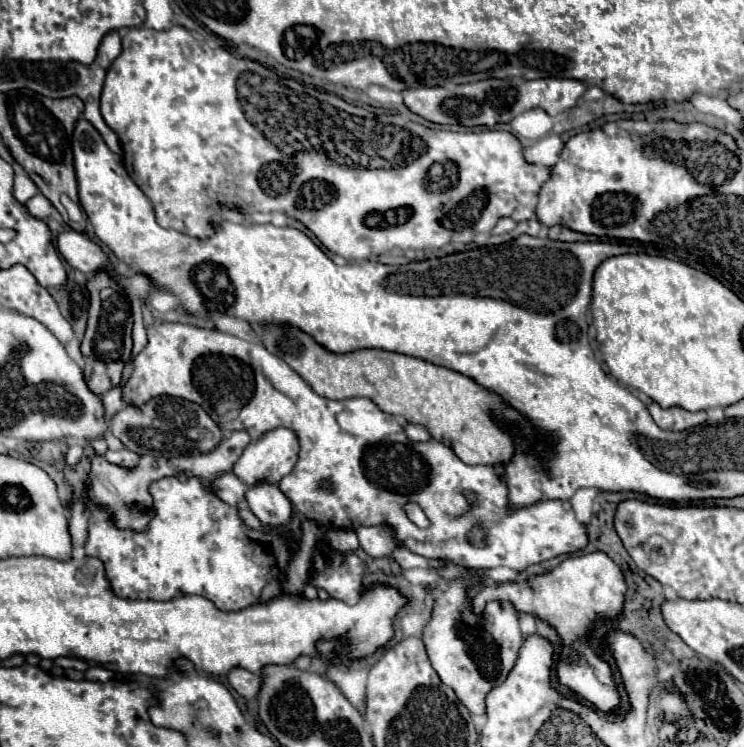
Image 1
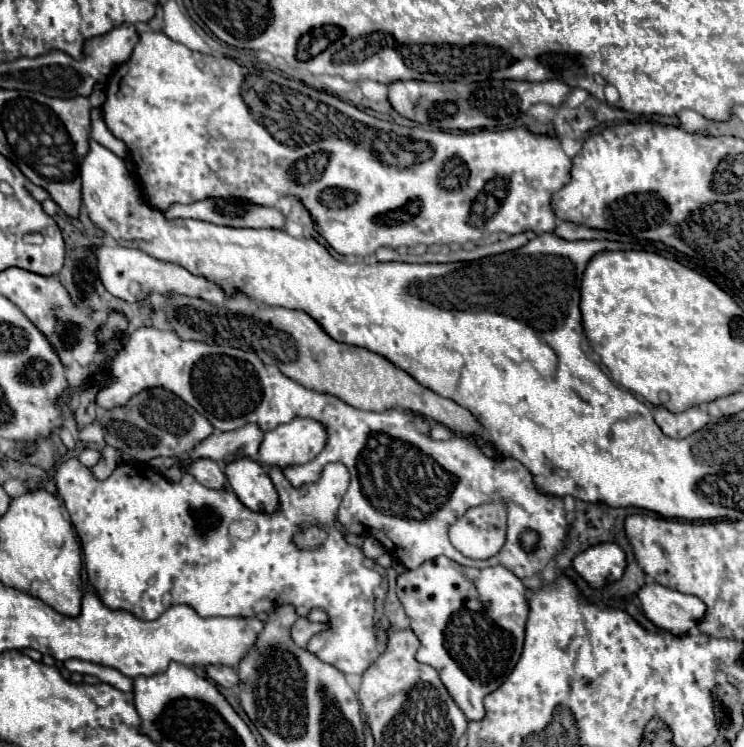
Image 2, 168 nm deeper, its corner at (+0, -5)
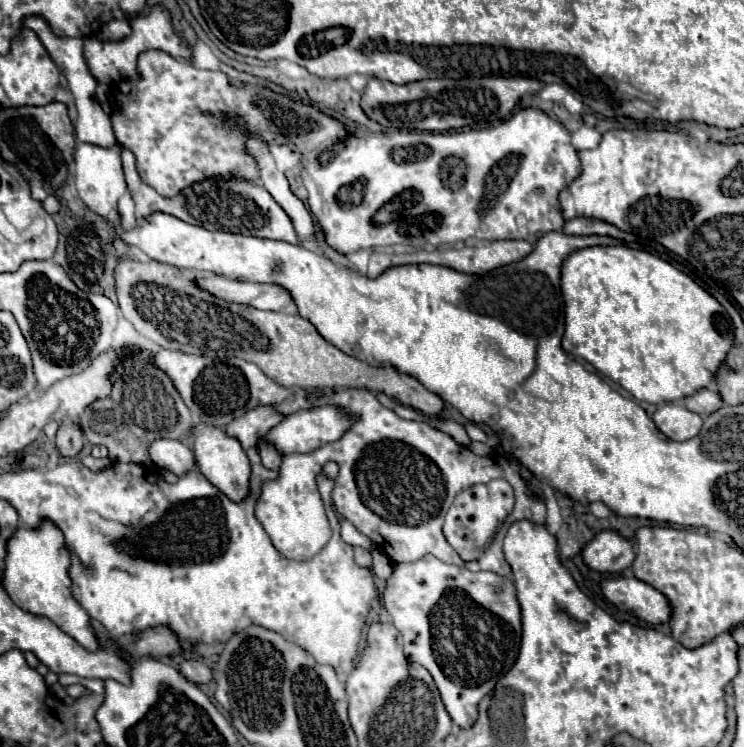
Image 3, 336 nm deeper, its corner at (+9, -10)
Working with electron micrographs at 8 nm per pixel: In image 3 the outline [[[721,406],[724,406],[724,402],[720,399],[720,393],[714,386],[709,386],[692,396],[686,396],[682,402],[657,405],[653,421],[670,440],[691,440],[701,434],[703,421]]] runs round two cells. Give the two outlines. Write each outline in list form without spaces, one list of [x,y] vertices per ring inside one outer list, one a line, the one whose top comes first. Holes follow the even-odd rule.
[[[714,386],[702,388],[702,390],[686,396],[682,401],[685,408],[691,412],[696,412],[702,419],[710,418],[712,412],[724,406],[724,402],[720,399],[720,393]]]
[[[674,401],[657,405],[653,421],[670,440],[686,441],[701,434],[704,419],[685,408],[682,402]]]

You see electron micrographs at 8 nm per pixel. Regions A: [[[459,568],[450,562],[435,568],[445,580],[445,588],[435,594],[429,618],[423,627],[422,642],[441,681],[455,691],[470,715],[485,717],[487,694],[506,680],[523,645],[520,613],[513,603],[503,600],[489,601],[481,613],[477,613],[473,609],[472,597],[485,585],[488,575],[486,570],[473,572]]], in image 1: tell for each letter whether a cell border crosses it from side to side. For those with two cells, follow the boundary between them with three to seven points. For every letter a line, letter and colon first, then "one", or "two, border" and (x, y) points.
A: one

